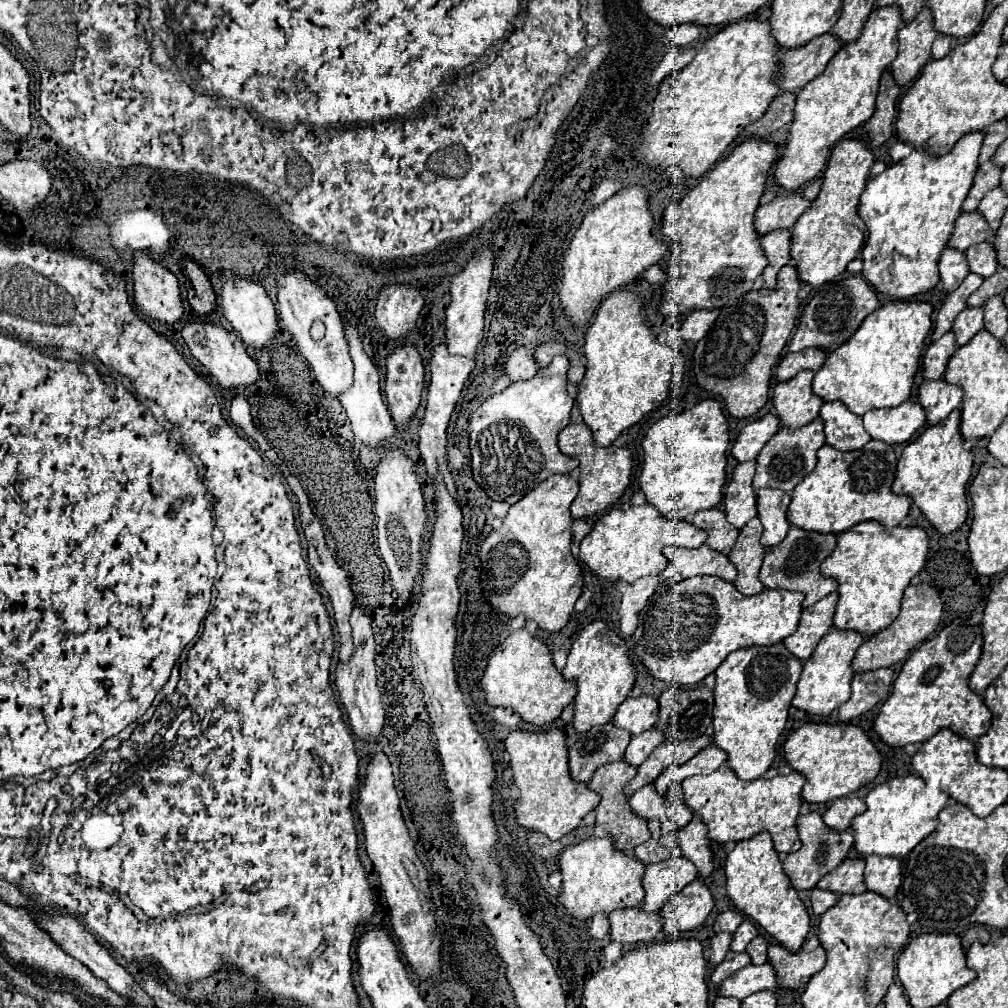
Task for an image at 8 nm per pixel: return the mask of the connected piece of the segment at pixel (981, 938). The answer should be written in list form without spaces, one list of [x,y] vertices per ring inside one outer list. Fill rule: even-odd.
[[[970,926],[966,930],[966,934],[962,936],[962,948],[964,950],[968,950],[974,942],[982,942],[982,944],[990,942],[990,934],[988,934],[988,930],[984,926]]]

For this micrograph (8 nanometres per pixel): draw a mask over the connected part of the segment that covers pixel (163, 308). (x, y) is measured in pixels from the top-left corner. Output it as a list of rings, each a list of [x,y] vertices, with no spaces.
[[[148,250],[134,252],[134,302],[154,320],[174,324],[182,316],[182,296],[176,276],[160,262],[152,260]]]

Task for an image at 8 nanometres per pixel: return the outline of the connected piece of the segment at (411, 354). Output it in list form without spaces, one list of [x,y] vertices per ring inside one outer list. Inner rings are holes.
[[[412,344],[396,346],[386,356],[386,386],[384,394],[390,404],[390,412],[400,428],[412,418],[420,406],[420,394],[424,388],[424,364]]]

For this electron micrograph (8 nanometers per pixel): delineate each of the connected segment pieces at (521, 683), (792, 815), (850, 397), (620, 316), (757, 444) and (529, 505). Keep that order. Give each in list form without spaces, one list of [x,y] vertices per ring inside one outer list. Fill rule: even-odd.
[[[520,628],[508,636],[506,642],[488,660],[486,672],[482,676],[482,690],[488,706],[510,708],[524,722],[530,722],[534,726],[552,724],[562,714],[564,706],[572,704],[576,696],[576,684],[562,678],[562,674],[552,664],[550,650],[526,628]],[[508,660],[514,662],[514,666],[508,664]]]
[[[716,770],[708,776],[692,776],[688,780],[682,782],[680,786],[680,792],[682,792],[682,798],[676,798],[674,792],[670,790],[666,794],[666,802],[672,802],[672,800],[680,800],[682,804],[686,804],[694,814],[700,816],[700,820],[706,824],[708,828],[708,838],[712,842],[718,842],[718,844],[726,844],[728,840],[732,842],[742,842],[742,840],[748,840],[760,832],[768,832],[772,836],[772,842],[774,842],[774,850],[778,854],[790,854],[790,852],[796,852],[800,848],[800,838],[798,838],[798,832],[796,832],[796,818],[798,818],[798,812],[800,812],[800,792],[802,792],[802,786],[804,786],[804,776],[800,776],[798,772],[792,772],[788,776],[776,776],[776,778],[770,778],[770,780],[754,780],[754,782],[742,782],[740,778],[732,776],[732,770]]]
[[[888,302],[882,308],[874,310],[862,326],[856,330],[856,334],[836,348],[834,352],[828,354],[824,366],[814,374],[812,380],[812,392],[820,396],[824,402],[838,400],[844,406],[850,408],[850,412],[864,416],[864,412],[872,408],[888,408],[888,406],[898,406],[910,398],[910,390],[914,384],[914,374],[920,364],[920,356],[924,350],[924,340],[932,328],[932,306],[926,302]]]
[[[616,290],[600,304],[600,308],[596,308],[594,320],[586,332],[586,344],[584,344],[586,374],[578,384],[576,402],[584,424],[594,434],[596,446],[610,446],[626,428],[634,426],[644,414],[656,410],[668,396],[672,362],[676,358],[676,352],[668,344],[658,344],[654,340],[654,334],[650,332],[648,324],[642,320],[640,310],[642,310],[642,300],[636,294]]]
[[[766,414],[764,418],[748,424],[738,438],[734,440],[734,446],[730,450],[730,454],[738,460],[738,462],[748,462],[754,460],[758,456],[758,452],[764,448],[764,444],[778,432],[780,422],[774,414]]]
[[[568,474],[550,476],[522,500],[510,506],[500,528],[482,542],[480,586],[488,604],[508,618],[524,616],[546,632],[566,626],[578,596],[582,594],[582,570],[570,554],[572,516],[570,504],[578,494],[578,482]]]

